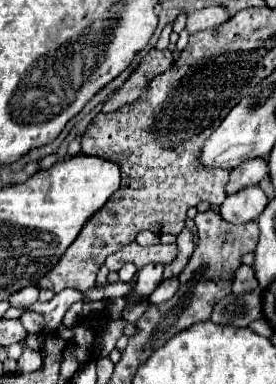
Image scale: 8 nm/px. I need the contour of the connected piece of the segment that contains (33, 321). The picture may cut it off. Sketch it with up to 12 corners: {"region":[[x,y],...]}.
{"region":[[25,311],[19,317],[29,335],[43,331],[43,315]]}

